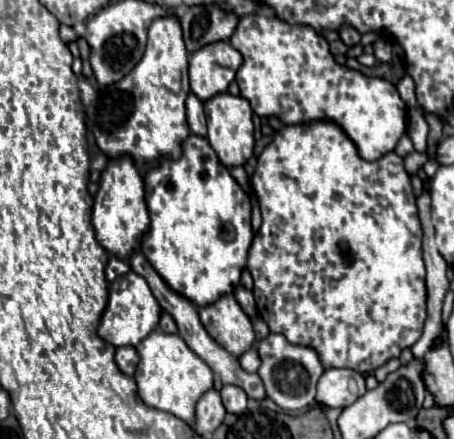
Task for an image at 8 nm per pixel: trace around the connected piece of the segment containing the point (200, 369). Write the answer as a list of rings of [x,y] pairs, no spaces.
[[[153,331],[135,349],[139,355],[139,367],[133,377],[143,403],[153,409],[167,411],[187,423],[193,421],[195,403],[205,391],[213,387],[211,367],[203,359],[199,359],[177,333]]]

